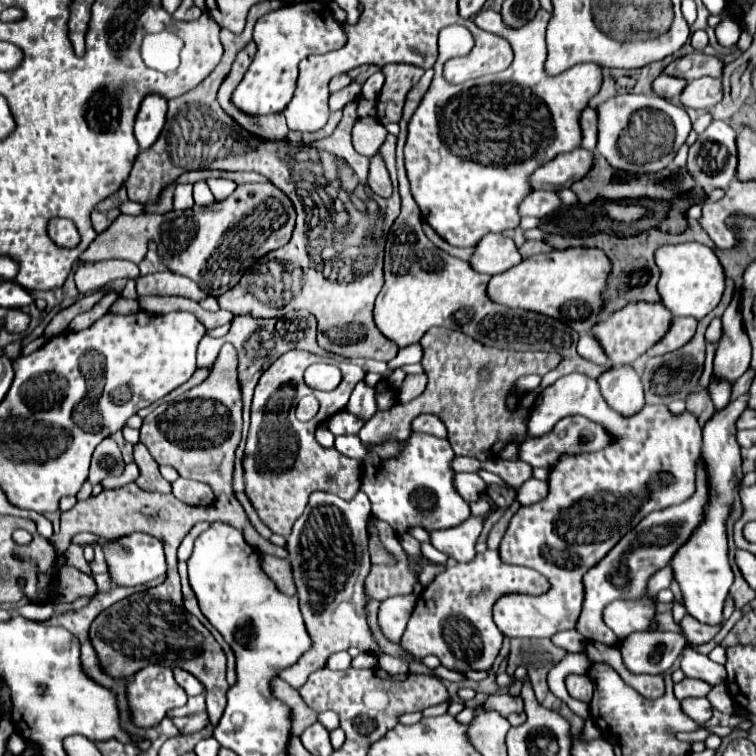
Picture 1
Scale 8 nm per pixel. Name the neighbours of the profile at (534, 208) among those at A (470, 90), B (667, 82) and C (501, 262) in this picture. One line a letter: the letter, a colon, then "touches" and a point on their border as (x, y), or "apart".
A: touches (522, 201)
B: apart
C: apart

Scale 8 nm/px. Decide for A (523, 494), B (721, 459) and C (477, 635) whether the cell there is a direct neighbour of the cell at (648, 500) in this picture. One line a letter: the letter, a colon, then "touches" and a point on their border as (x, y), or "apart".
A: touches (541, 499)
B: touches (701, 442)
C: touches (517, 592)

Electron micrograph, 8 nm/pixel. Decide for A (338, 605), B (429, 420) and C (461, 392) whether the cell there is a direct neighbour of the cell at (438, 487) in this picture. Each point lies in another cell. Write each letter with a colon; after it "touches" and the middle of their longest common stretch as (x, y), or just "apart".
A: touches (369, 500)
B: touches (429, 433)
C: touches (388, 438)

